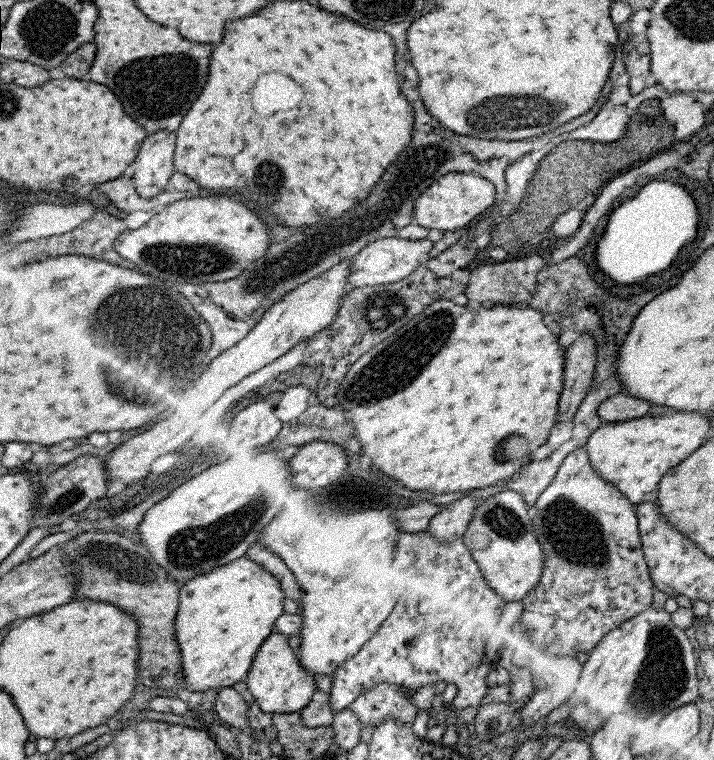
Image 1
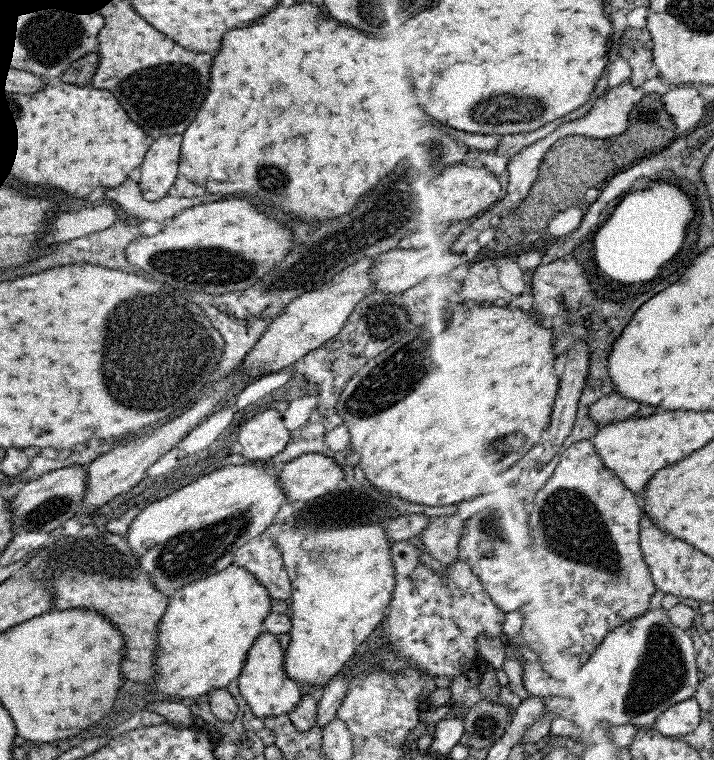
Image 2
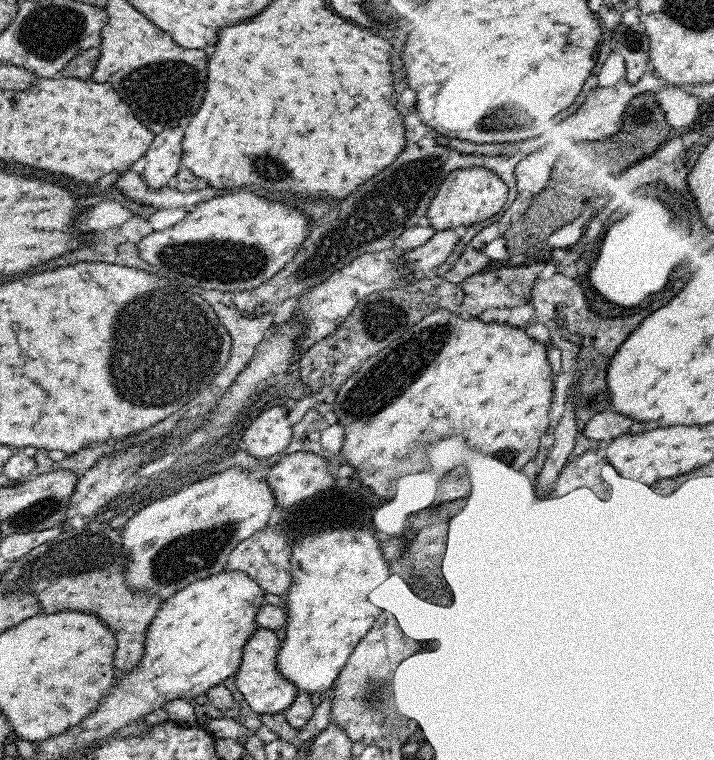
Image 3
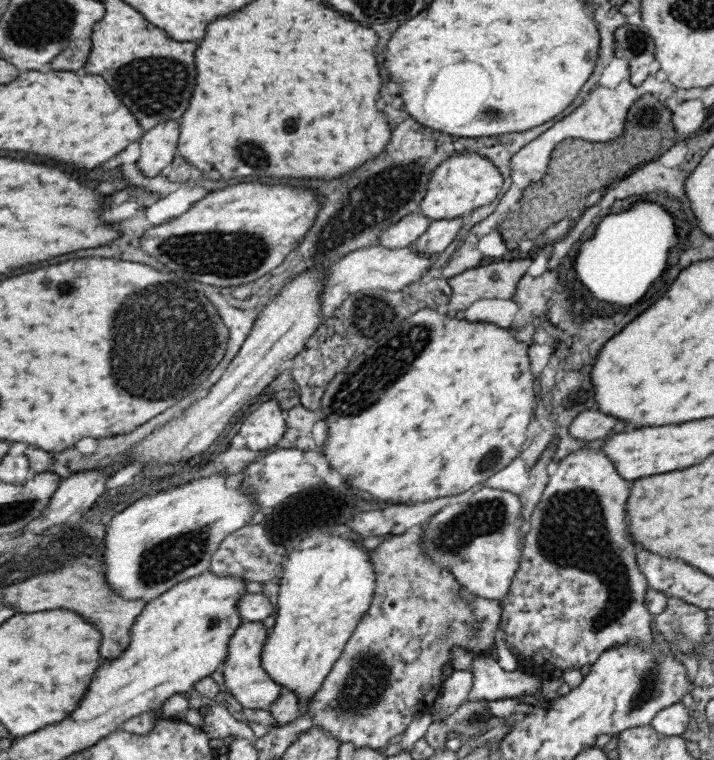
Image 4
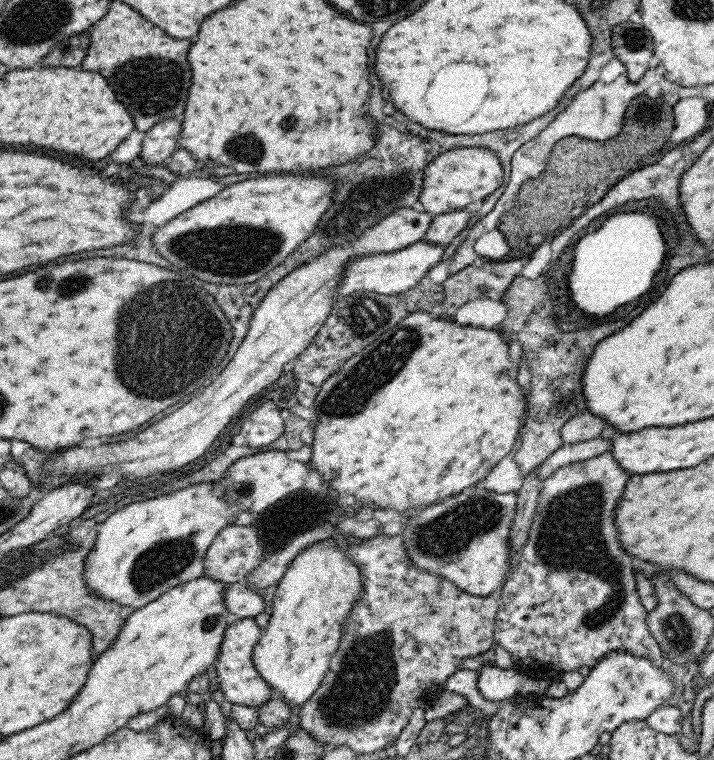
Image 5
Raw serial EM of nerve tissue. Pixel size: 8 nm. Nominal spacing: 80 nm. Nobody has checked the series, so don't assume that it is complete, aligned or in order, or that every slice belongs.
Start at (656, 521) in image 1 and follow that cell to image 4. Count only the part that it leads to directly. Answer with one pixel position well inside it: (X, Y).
(672, 578)

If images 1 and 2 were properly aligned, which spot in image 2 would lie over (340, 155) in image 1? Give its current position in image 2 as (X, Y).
(347, 165)

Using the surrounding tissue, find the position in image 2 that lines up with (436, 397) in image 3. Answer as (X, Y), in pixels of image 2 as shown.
(434, 398)

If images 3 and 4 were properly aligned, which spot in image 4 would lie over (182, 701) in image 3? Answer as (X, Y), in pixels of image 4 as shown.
(176, 696)

